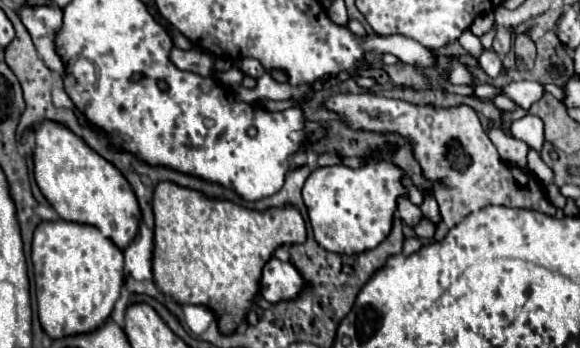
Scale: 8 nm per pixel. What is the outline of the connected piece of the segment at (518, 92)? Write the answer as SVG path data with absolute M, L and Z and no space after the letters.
M516 81L516 83L508 83L508 85L500 87L500 91L506 97L510 97L518 107L528 109L532 103L536 103L542 97L544 87L534 81Z

